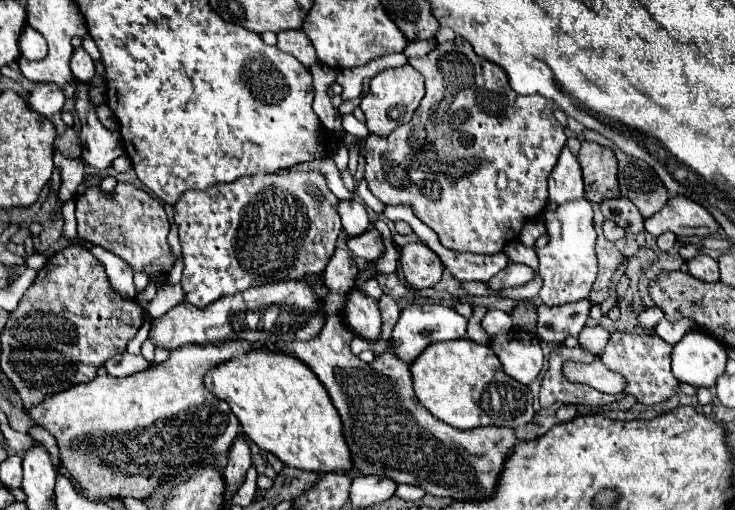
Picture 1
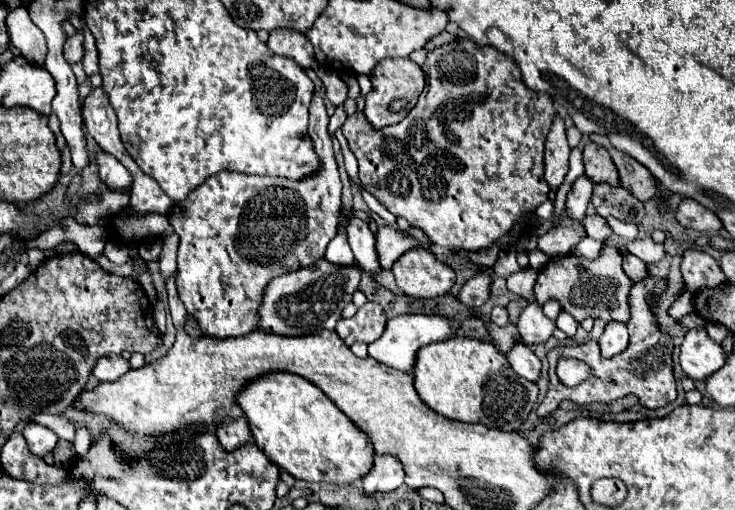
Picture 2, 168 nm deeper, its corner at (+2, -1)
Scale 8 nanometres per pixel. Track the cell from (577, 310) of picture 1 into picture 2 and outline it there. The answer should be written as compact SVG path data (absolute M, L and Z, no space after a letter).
M530 302L524 308L524 312L520 314L516 328L520 332L520 340L524 344L532 346L532 344L538 344L538 342L546 342L552 336L552 332L556 330L556 324L552 320L544 318L542 306Z

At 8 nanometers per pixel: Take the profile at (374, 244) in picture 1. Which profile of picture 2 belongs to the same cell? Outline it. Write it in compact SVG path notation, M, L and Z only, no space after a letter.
M380 226L378 234L376 234L376 250L378 250L378 258L380 258L380 264L384 270L390 270L392 264L396 262L396 258L400 258L404 252L408 252L410 248L416 248L416 246L428 248L420 240L410 238L404 232L398 232L390 226Z

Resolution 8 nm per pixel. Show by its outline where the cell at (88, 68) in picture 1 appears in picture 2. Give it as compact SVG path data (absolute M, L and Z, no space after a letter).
M76 32L74 36L66 36L64 40L64 58L74 64L80 62L84 56L84 48L82 48L82 32Z

